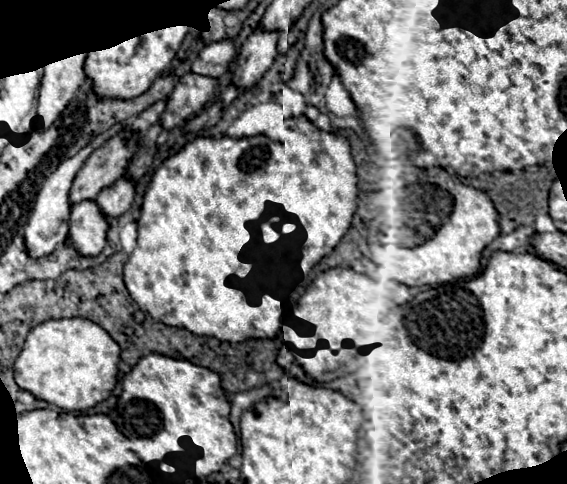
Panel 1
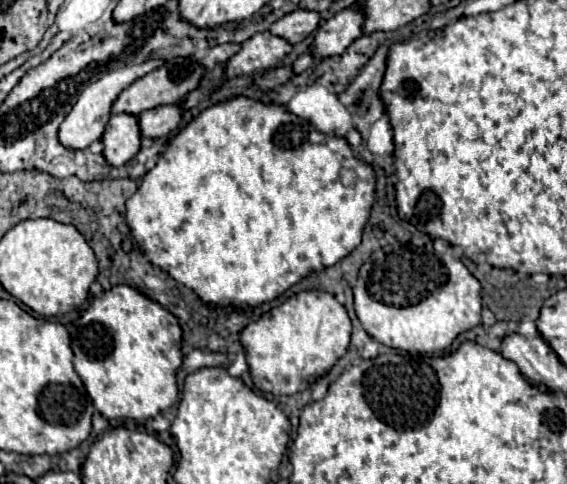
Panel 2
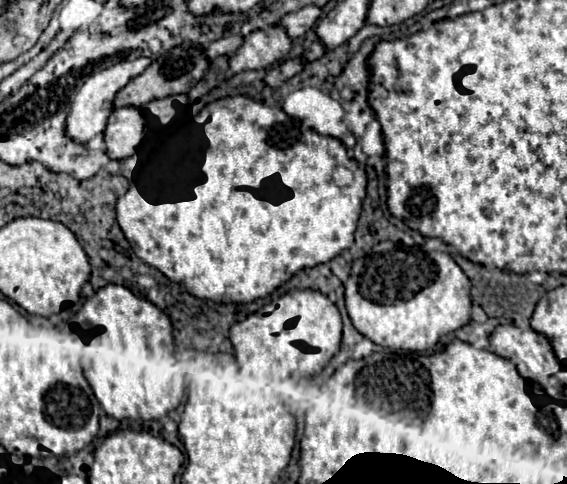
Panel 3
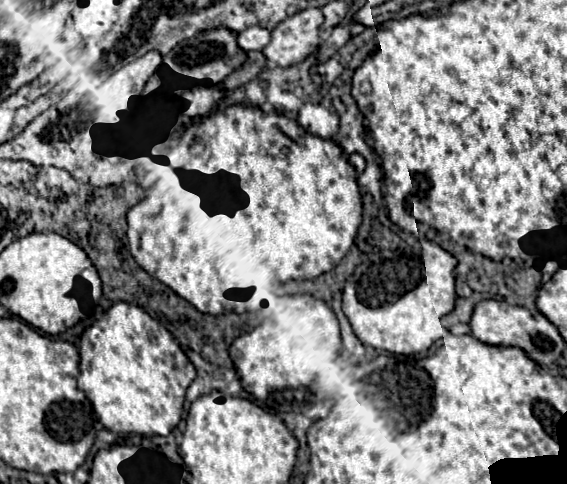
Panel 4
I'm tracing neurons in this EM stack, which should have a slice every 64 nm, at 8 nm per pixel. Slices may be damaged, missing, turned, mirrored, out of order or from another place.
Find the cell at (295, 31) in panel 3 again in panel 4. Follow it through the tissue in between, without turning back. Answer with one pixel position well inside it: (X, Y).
(334, 11)

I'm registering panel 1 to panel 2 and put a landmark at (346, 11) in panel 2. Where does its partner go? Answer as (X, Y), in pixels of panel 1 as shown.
(262, 22)

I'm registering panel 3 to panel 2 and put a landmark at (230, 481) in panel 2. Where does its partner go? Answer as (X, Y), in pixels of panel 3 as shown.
(237, 483)

